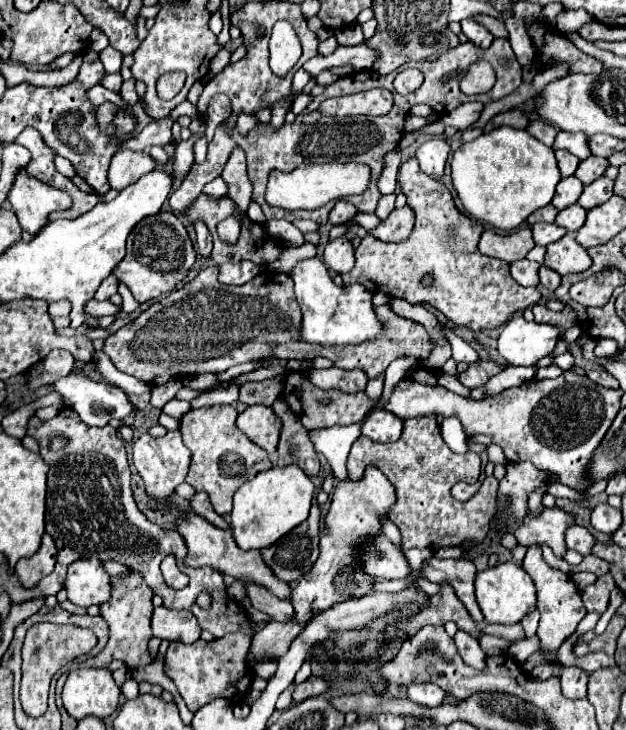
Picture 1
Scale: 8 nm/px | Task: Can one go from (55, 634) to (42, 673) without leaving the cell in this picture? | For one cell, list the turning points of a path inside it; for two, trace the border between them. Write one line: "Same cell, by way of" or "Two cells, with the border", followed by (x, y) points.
Same cell, by way of (44, 653)

